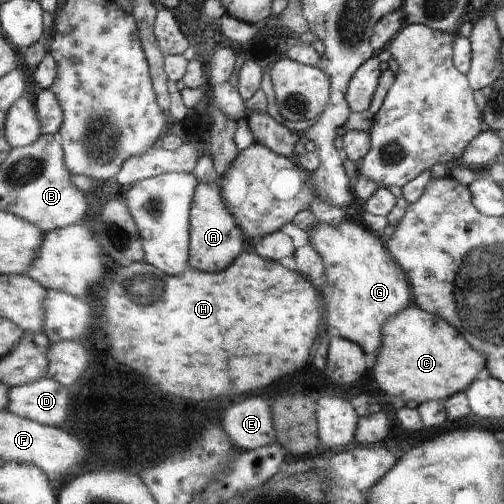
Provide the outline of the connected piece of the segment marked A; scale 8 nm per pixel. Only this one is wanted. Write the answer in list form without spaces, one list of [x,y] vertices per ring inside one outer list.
[[[199,183],[192,212],[191,257],[194,268],[217,273],[228,270],[244,250],[242,227],[226,202],[221,183]]]

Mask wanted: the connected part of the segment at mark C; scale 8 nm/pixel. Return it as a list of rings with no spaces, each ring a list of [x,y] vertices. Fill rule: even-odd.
[[[416,304],[392,316],[381,328],[381,337],[383,341],[380,351],[376,354],[377,361],[373,367],[374,378],[383,392],[392,394],[392,396],[400,396],[406,403],[410,400],[418,404],[429,400],[444,401],[449,396],[462,391],[466,392],[485,368],[485,357],[449,321],[434,313],[426,312]]]

